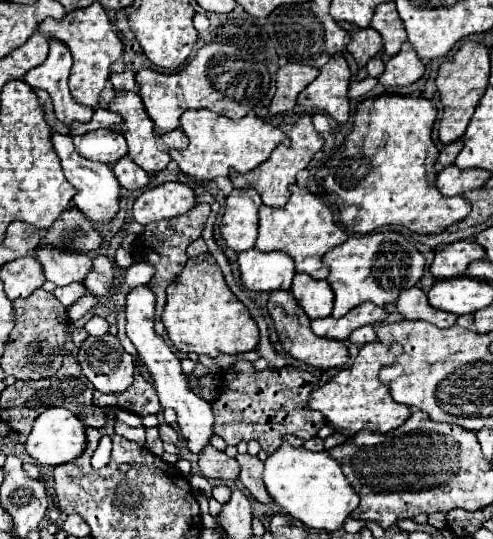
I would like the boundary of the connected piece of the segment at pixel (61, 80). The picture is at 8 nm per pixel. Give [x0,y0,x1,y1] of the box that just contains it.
[24,41,94,127]

